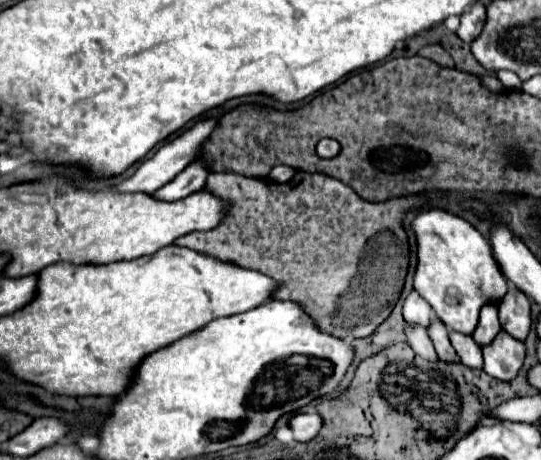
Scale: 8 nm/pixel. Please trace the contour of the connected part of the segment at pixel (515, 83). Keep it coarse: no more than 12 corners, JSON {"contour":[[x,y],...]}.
{"contour":[[494,71],[506,89],[520,89],[520,77],[512,71]]}

